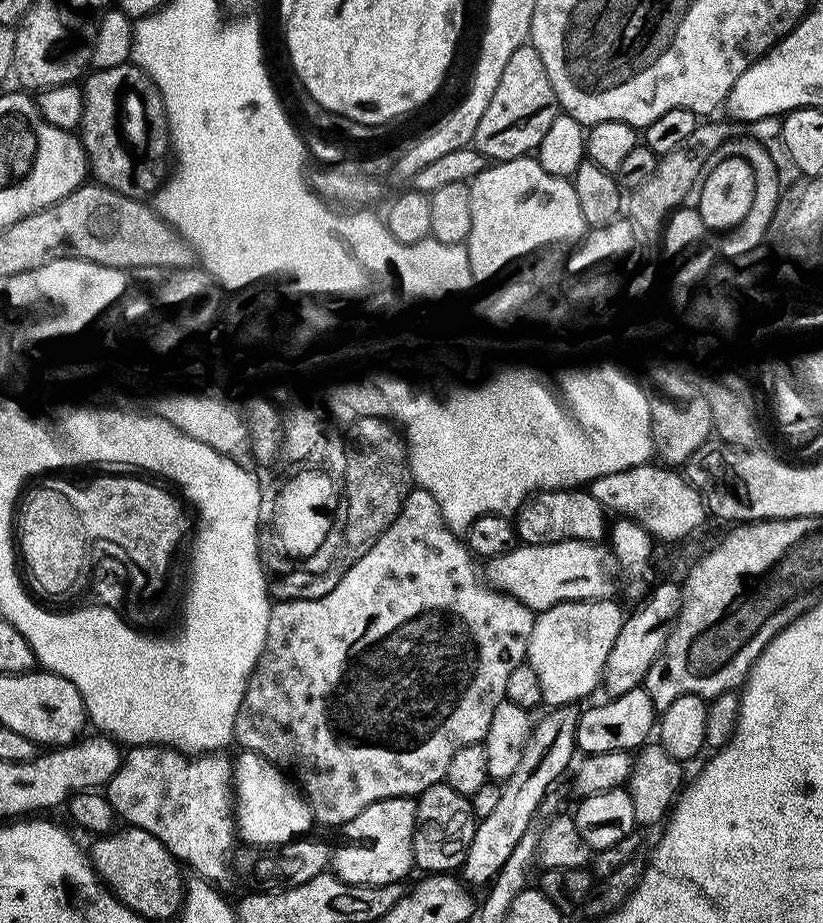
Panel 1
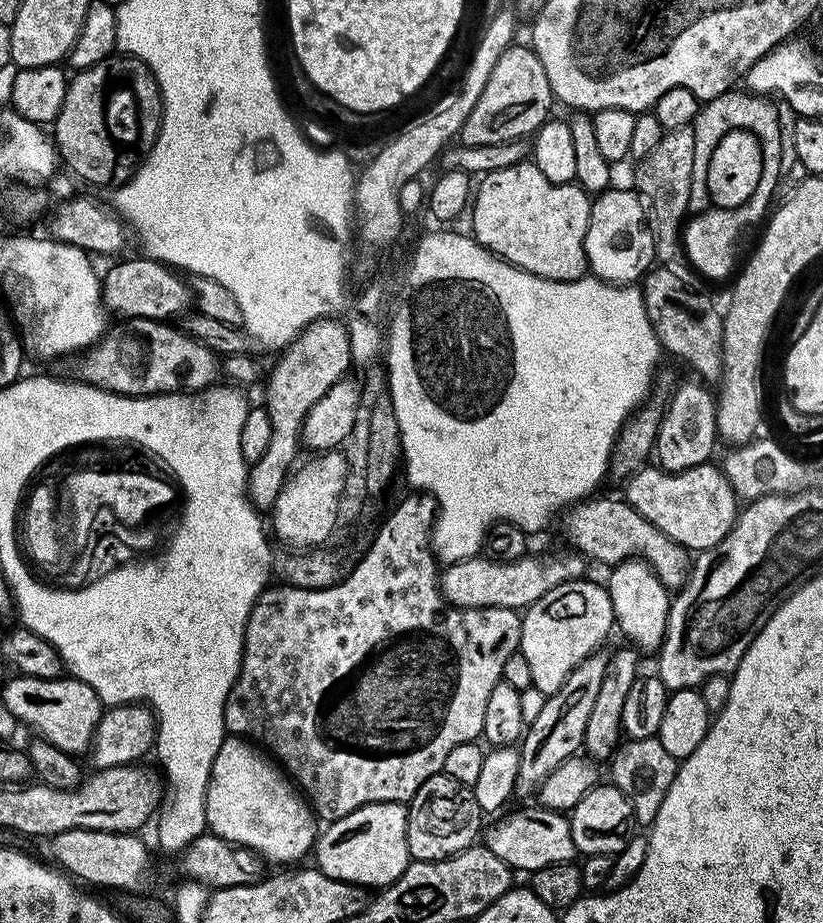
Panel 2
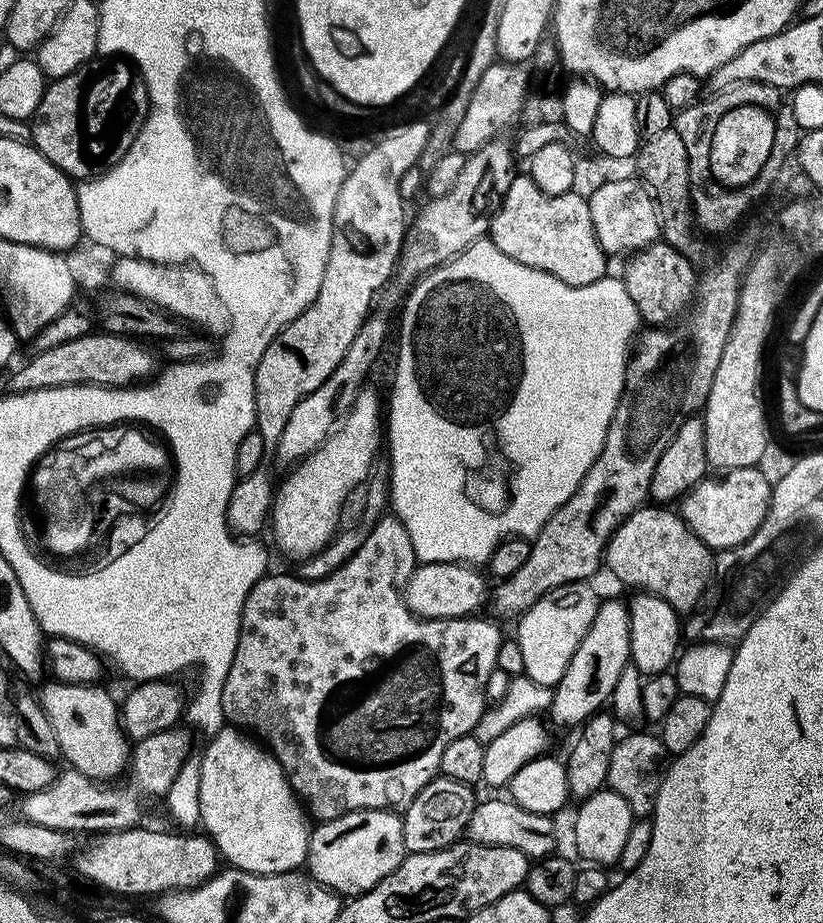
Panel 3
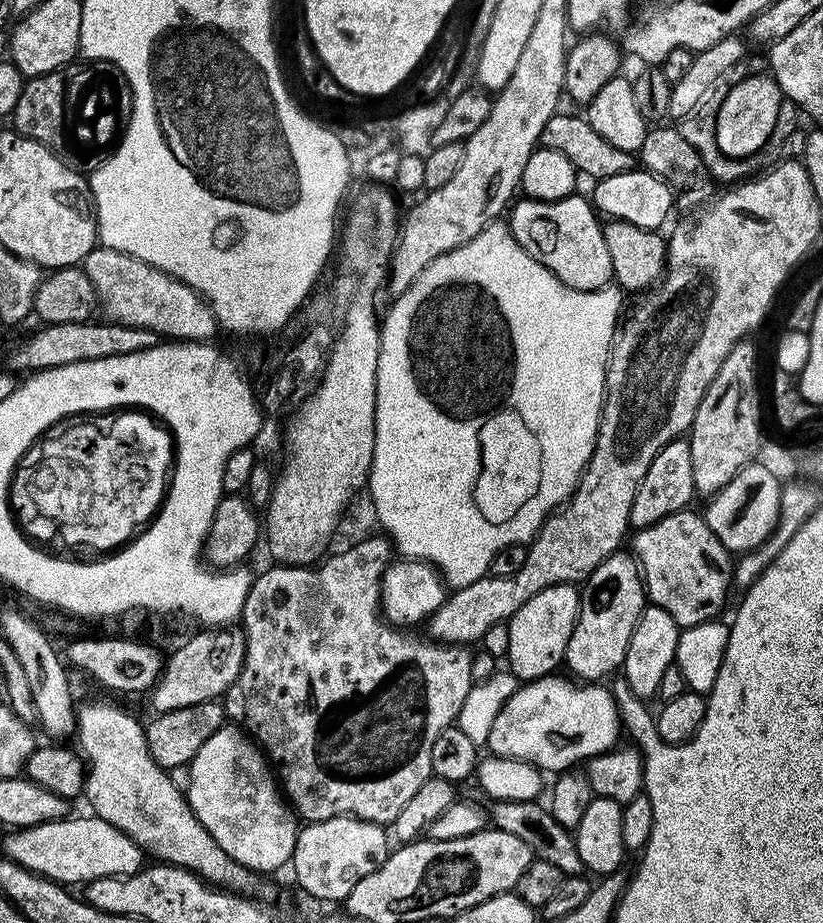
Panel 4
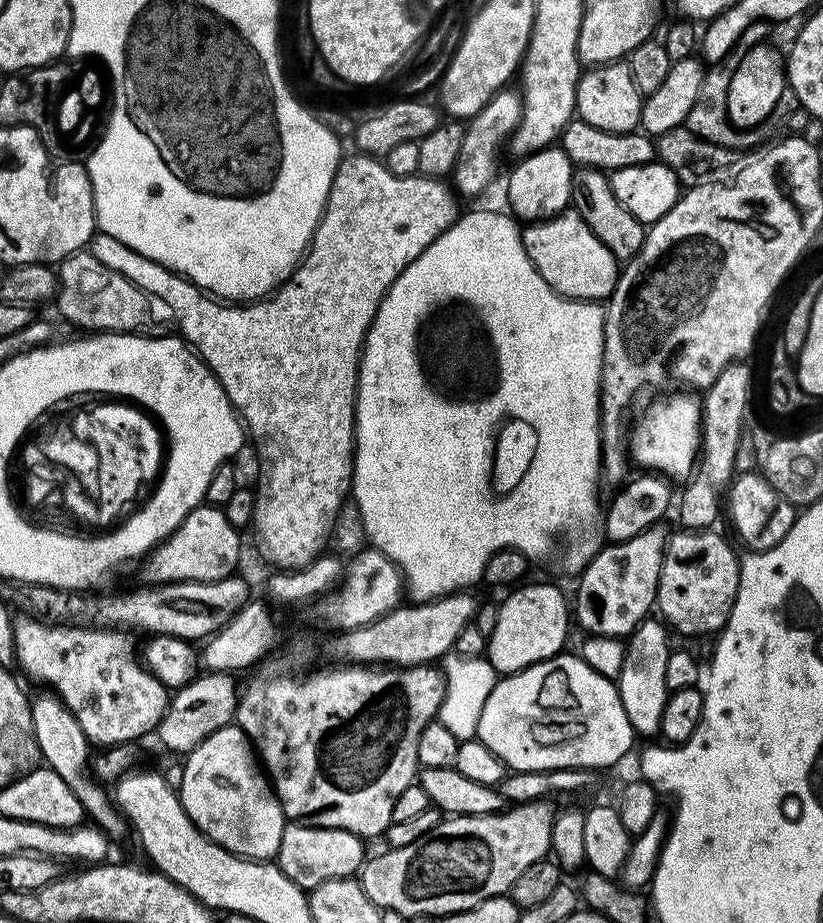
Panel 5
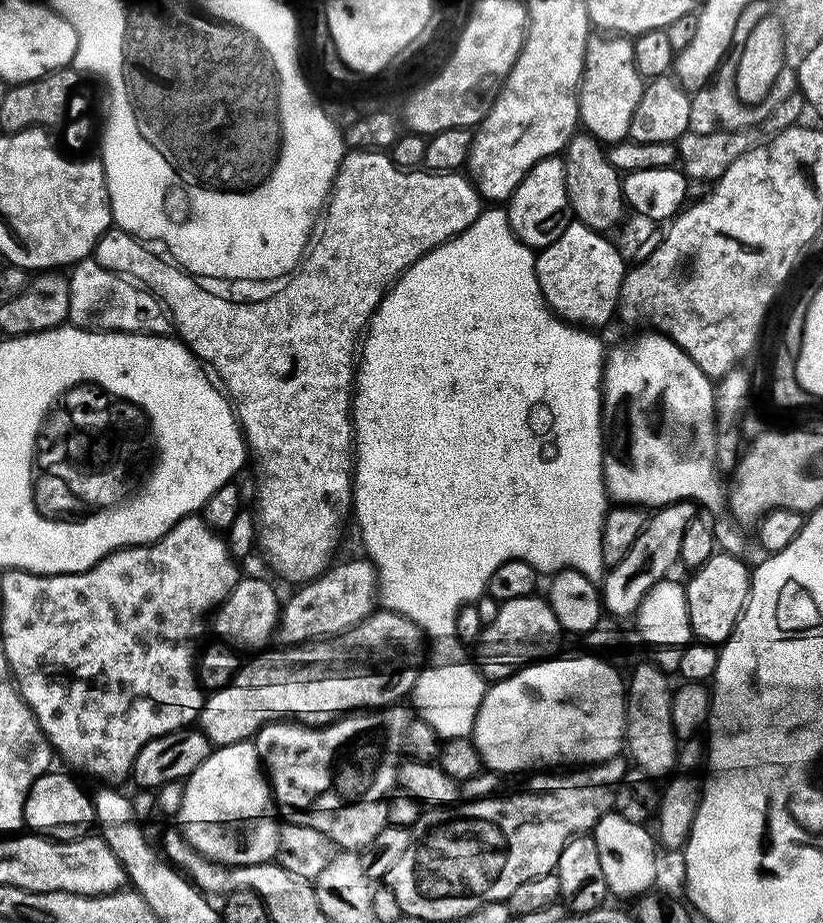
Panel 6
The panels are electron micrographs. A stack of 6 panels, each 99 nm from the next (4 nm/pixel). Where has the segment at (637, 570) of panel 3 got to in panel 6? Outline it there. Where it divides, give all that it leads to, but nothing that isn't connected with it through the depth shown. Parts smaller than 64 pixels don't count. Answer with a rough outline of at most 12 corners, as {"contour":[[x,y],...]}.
{"contour":[[717,551],[686,580],[697,641],[719,646],[752,588],[749,565]]}

